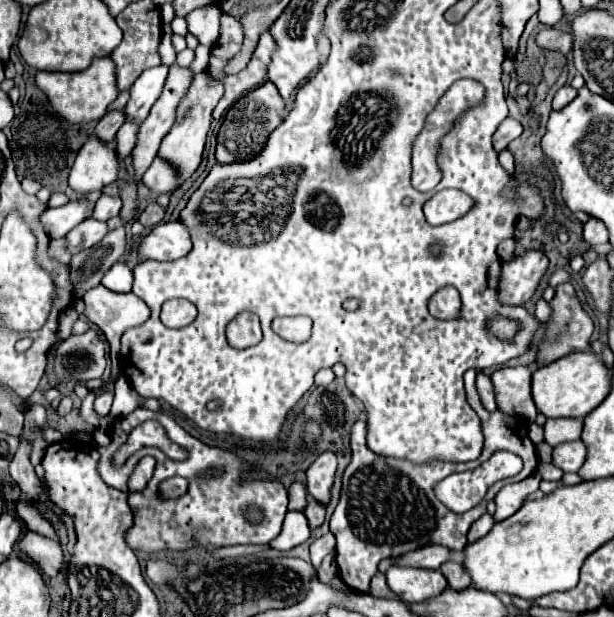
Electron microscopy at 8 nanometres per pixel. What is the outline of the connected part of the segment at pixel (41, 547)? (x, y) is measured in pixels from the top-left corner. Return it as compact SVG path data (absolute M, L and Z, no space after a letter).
M26 530L26 534L18 542L18 546L50 578L52 576L58 576L58 572L64 570L64 566L66 566L64 564L64 556L62 556L62 548L52 538L46 538L42 534L36 534L32 530Z

